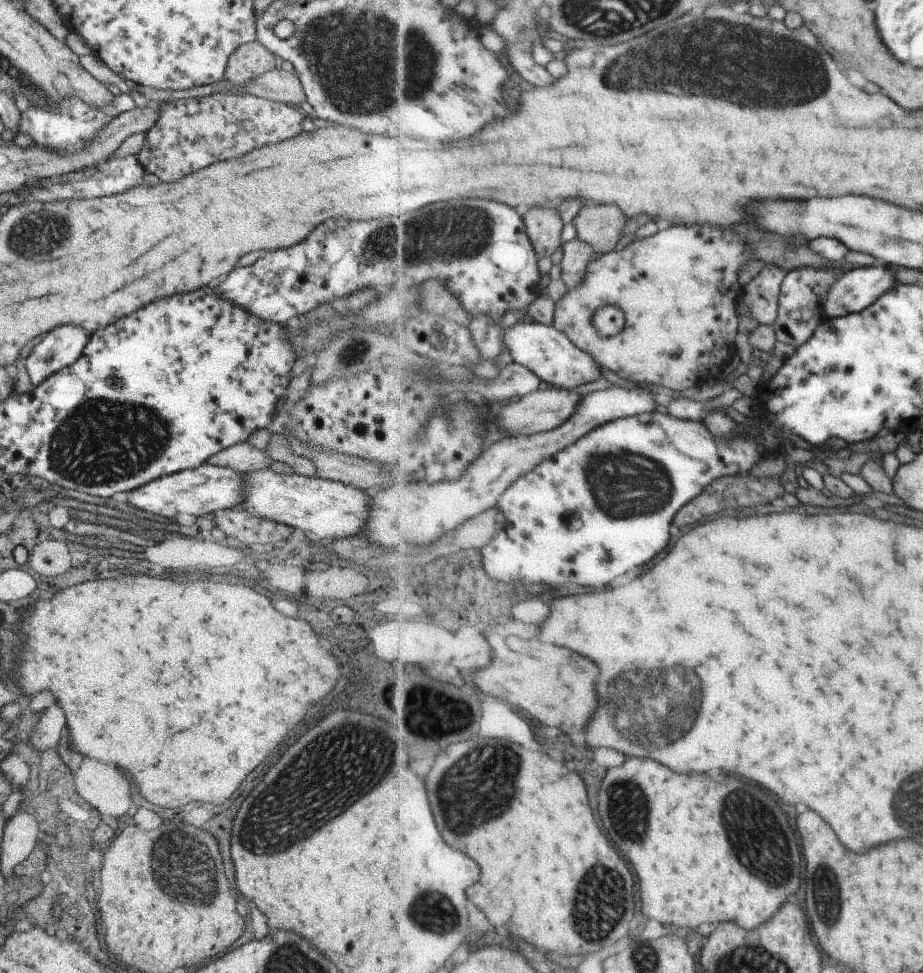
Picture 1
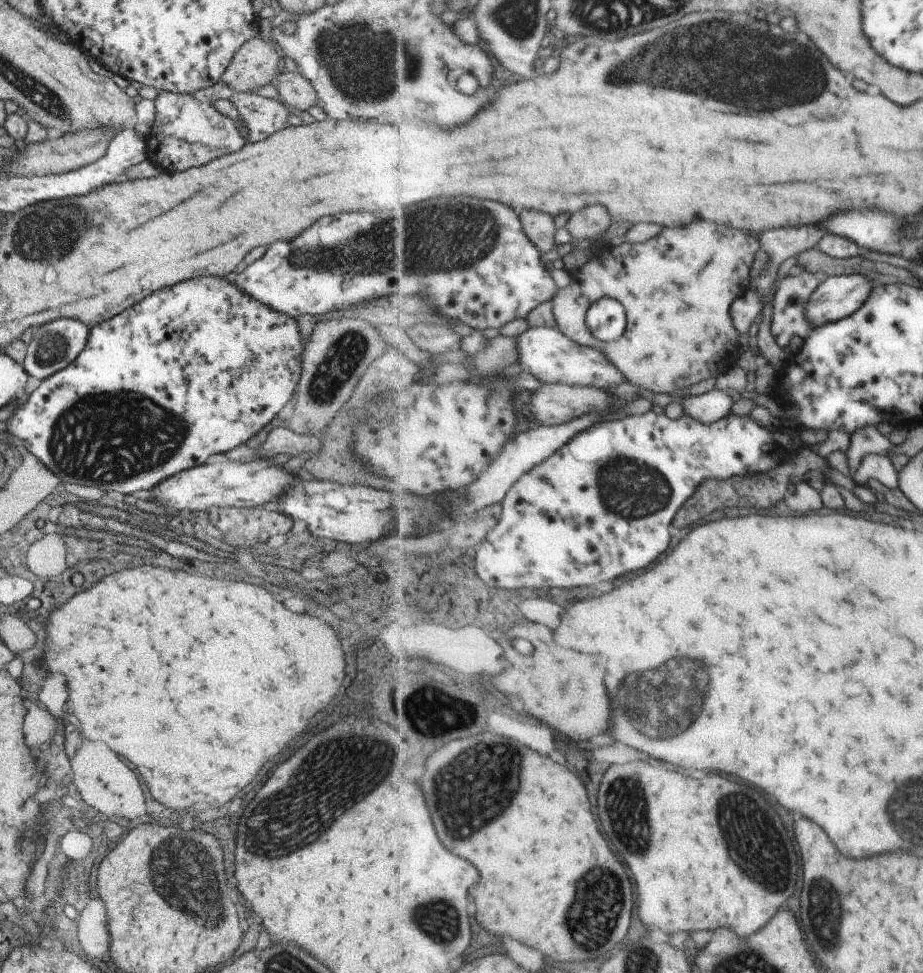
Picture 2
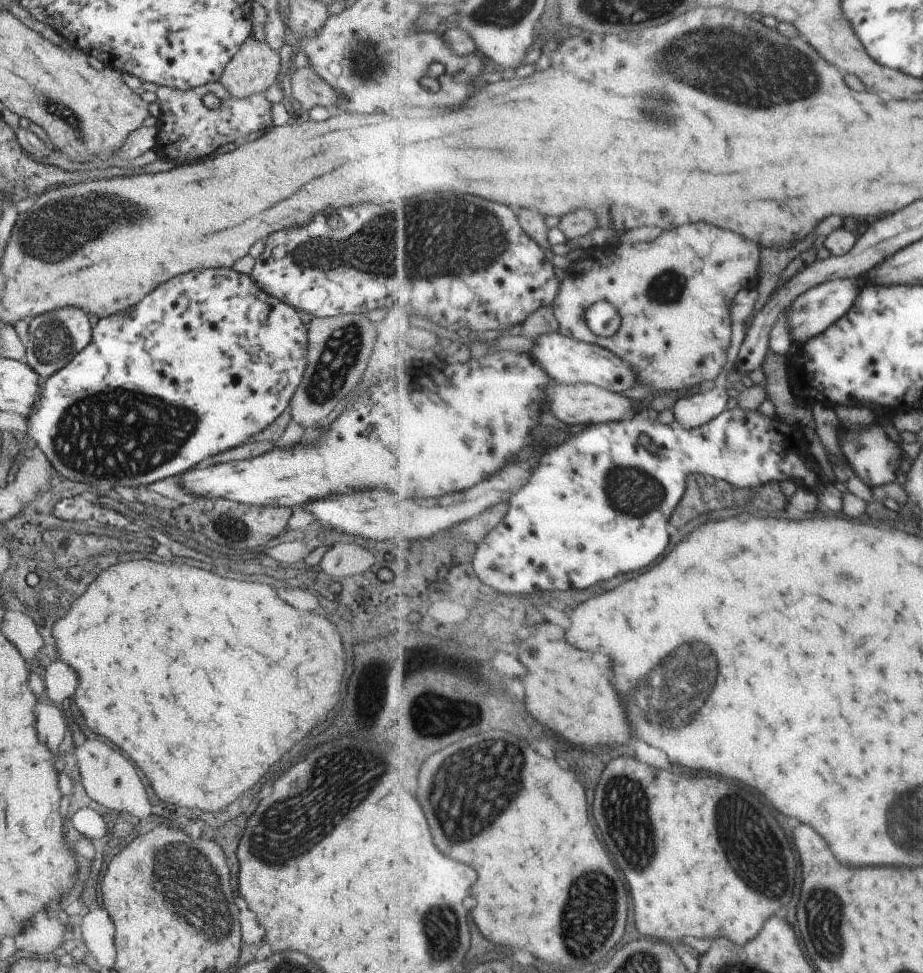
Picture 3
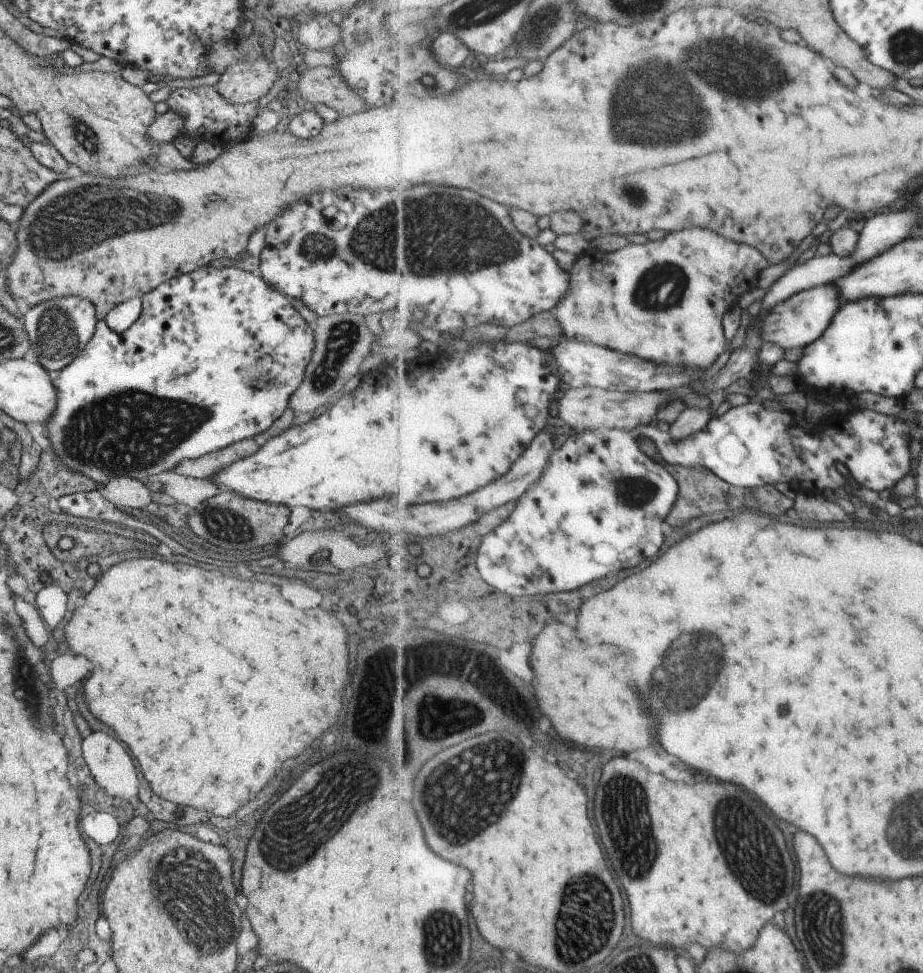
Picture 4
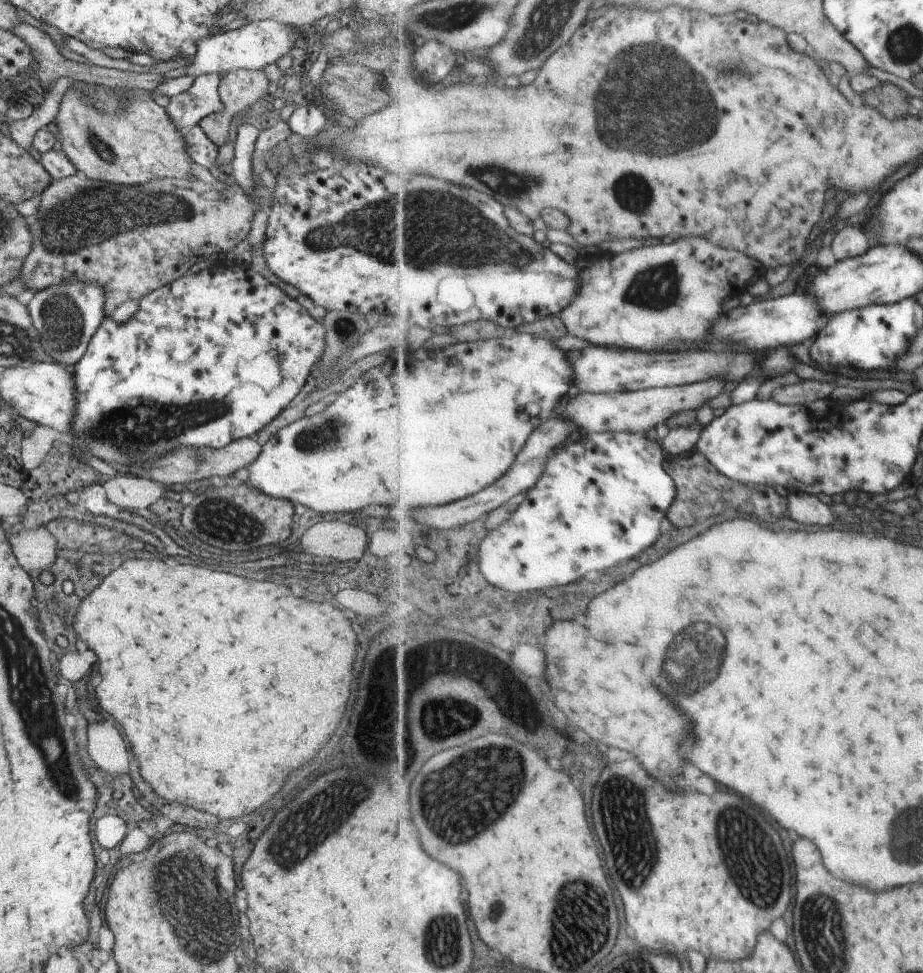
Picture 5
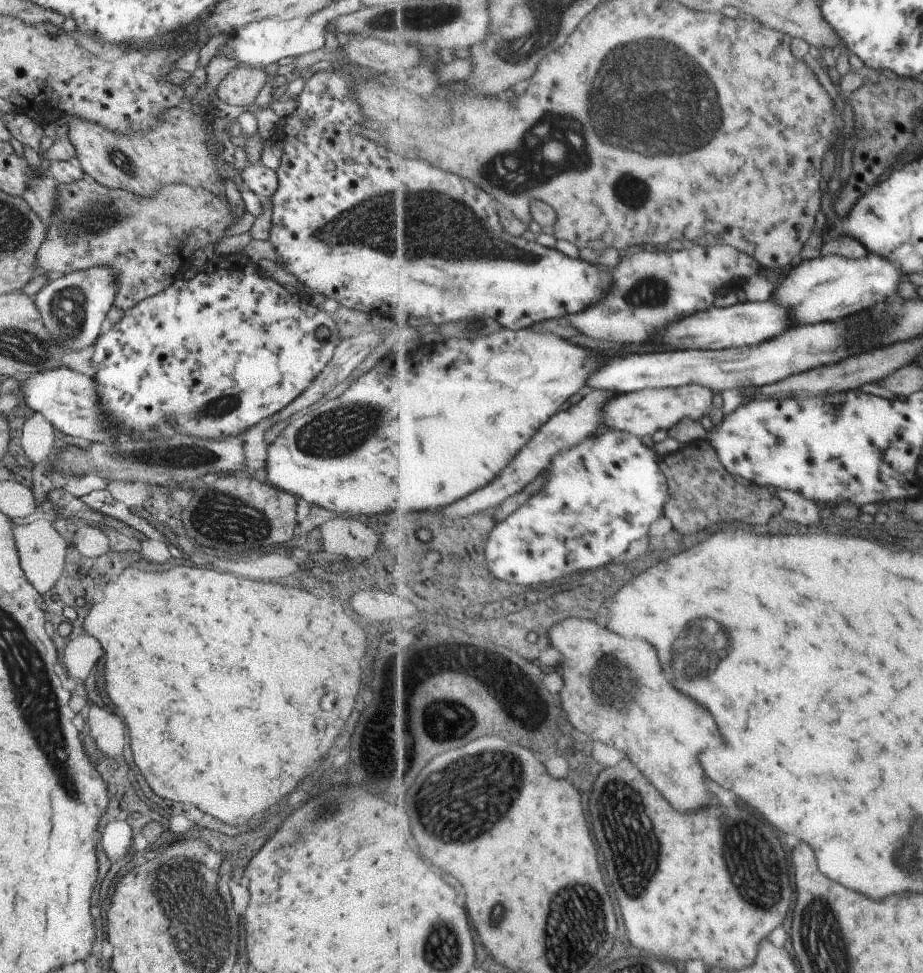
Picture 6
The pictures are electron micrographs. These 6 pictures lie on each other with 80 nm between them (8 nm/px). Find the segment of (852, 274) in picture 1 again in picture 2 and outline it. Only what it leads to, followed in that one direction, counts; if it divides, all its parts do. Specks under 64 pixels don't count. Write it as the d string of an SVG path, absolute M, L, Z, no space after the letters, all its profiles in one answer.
M833 275L829 277L829 280L823 280L820 286L809 298L809 301L805 306L805 316L811 320L811 326L825 326L845 318L845 316L851 316L865 305L870 299L872 290L877 286L867 278L866 275Z

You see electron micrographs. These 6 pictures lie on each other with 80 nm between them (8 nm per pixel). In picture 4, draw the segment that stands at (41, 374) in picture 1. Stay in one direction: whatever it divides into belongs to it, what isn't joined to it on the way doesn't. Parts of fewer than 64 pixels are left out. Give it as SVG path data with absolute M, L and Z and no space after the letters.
M53 298L45 304L39 302L23 314L24 330L28 335L29 349L37 355L37 362L49 374L66 368L91 339L97 322L93 306L85 298Z

